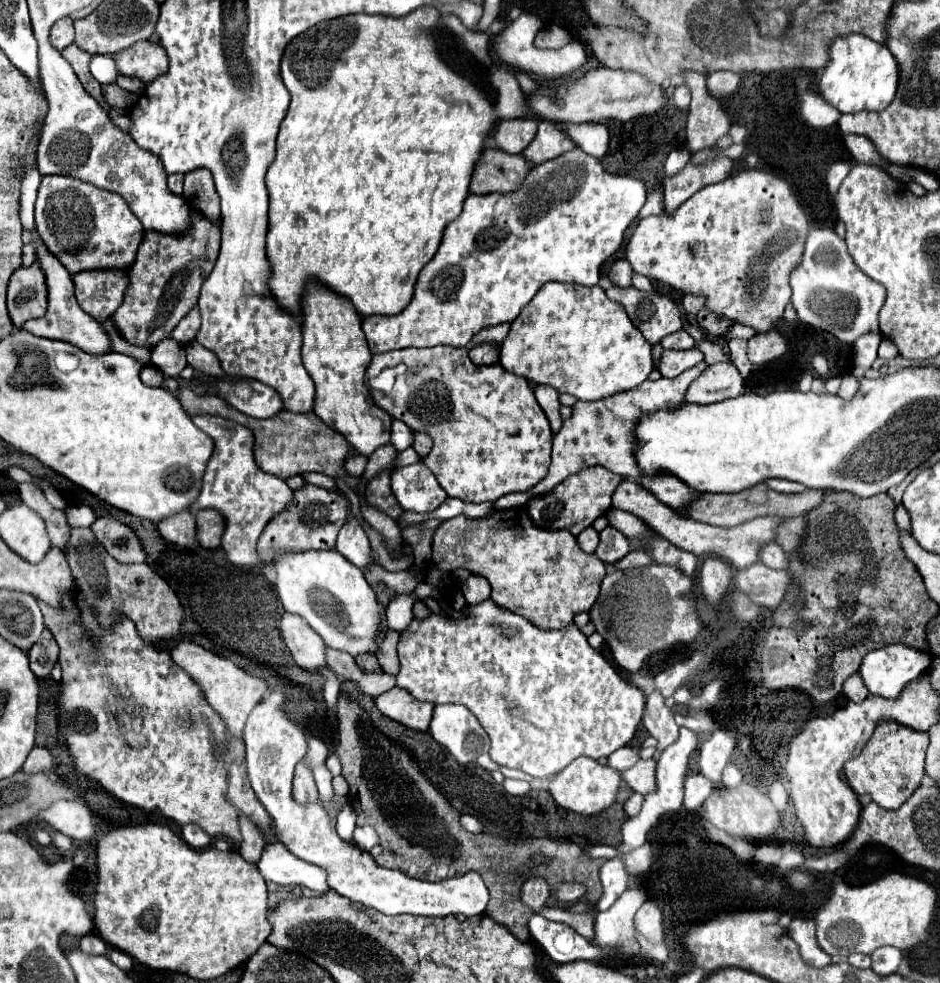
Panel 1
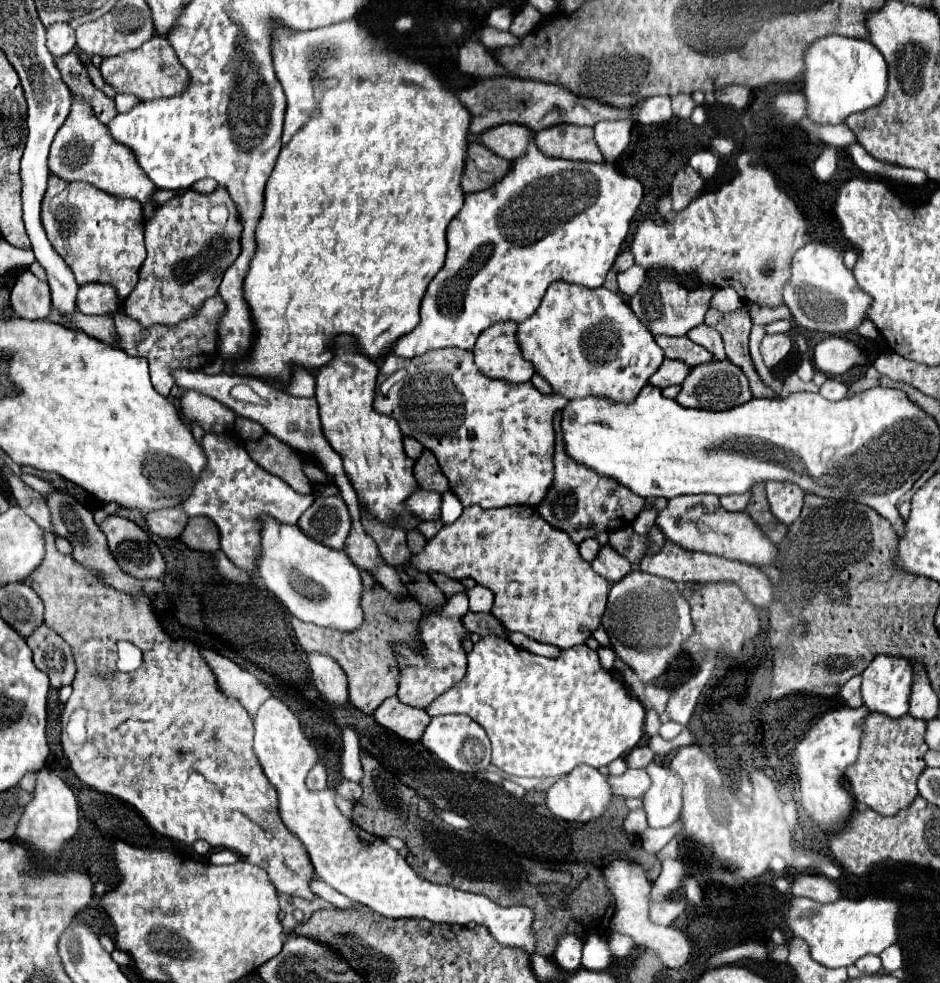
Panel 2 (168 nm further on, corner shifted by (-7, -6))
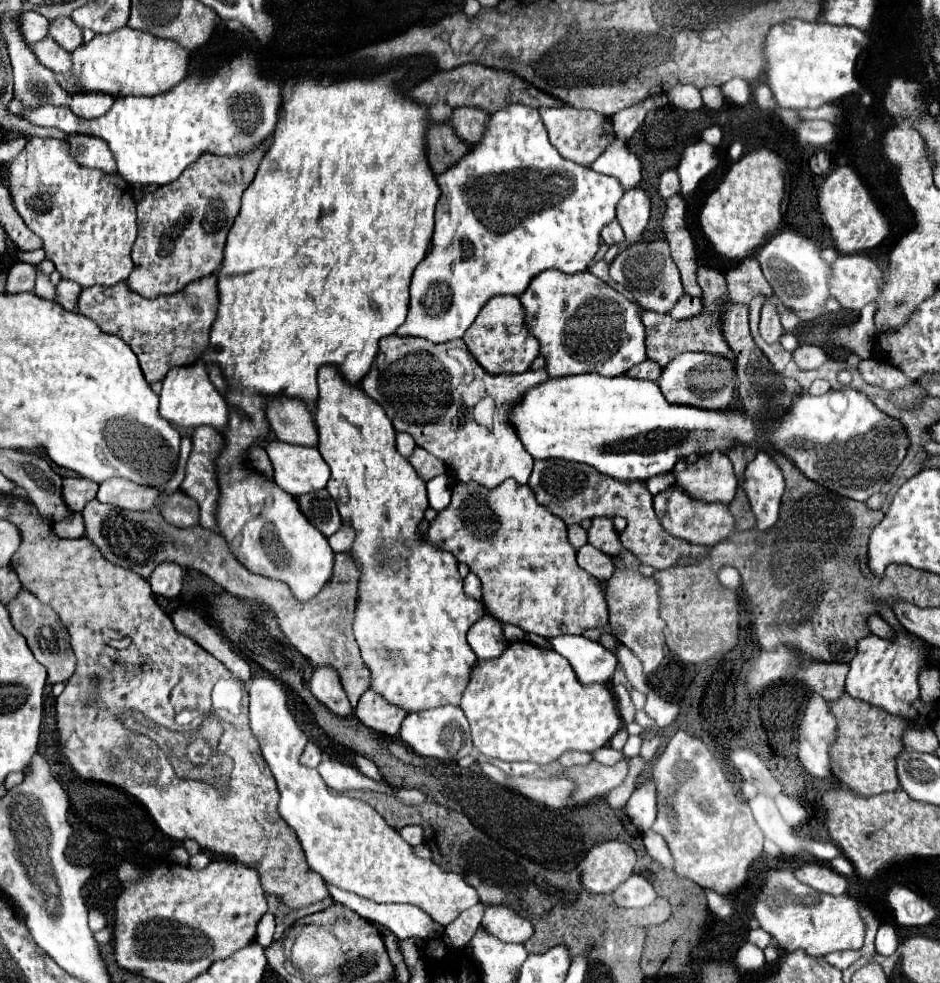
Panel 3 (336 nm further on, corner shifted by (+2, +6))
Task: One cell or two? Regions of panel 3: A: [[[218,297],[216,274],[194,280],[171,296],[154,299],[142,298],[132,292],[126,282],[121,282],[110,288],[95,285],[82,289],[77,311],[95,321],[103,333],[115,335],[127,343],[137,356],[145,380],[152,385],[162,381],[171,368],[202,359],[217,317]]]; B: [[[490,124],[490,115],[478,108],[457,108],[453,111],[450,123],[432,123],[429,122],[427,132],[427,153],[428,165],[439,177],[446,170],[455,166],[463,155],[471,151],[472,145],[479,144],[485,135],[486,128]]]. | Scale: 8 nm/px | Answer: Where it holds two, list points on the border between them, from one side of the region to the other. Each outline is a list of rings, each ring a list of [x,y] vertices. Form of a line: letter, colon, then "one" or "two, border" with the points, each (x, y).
A: one
B: two, border (450, 123), (454, 131), (471, 145)

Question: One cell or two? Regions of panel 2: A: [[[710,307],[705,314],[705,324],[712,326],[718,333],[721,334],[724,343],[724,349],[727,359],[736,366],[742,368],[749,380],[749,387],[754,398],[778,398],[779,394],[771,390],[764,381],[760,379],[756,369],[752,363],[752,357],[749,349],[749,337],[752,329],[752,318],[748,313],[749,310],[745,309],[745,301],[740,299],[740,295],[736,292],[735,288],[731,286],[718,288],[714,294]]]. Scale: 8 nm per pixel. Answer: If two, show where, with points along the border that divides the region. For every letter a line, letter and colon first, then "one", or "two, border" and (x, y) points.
A: two, border (711, 307), (715, 307), (723, 312), (743, 308)

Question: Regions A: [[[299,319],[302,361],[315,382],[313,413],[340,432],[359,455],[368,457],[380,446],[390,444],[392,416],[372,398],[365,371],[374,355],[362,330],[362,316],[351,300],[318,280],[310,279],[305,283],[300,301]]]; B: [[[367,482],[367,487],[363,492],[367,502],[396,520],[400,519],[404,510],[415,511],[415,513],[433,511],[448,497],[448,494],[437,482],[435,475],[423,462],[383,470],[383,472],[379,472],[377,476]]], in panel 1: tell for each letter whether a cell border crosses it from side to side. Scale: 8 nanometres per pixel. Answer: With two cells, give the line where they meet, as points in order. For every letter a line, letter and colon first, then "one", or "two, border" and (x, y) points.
A: one
B: two, border (391, 470), (389, 485), (394, 497), (403, 510)

